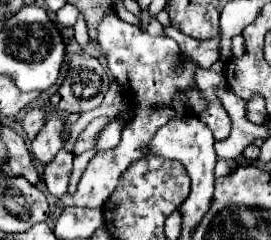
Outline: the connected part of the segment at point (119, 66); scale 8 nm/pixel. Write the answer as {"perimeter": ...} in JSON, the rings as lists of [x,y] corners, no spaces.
{"perimeter":[[[105,16],[99,24],[99,46],[107,54],[107,66],[113,72],[115,80],[123,86],[127,96],[133,104],[133,118],[125,124],[121,132],[121,142],[111,148],[99,152],[87,166],[79,188],[73,196],[65,194],[61,198],[63,206],[81,206],[81,208],[101,208],[109,196],[113,194],[119,176],[127,170],[133,160],[139,160],[143,154],[143,146],[155,136],[155,132],[169,122],[173,116],[185,116],[185,92],[195,84],[193,74],[197,64],[185,64],[185,68],[173,68],[177,62],[177,42],[167,36],[149,36],[147,32],[139,30],[123,22],[117,16]]]}

